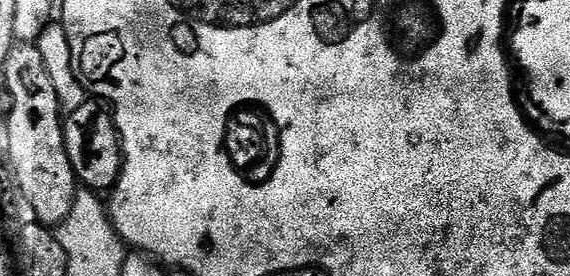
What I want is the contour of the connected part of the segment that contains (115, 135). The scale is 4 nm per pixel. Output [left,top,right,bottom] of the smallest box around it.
[63,98,123,194]

